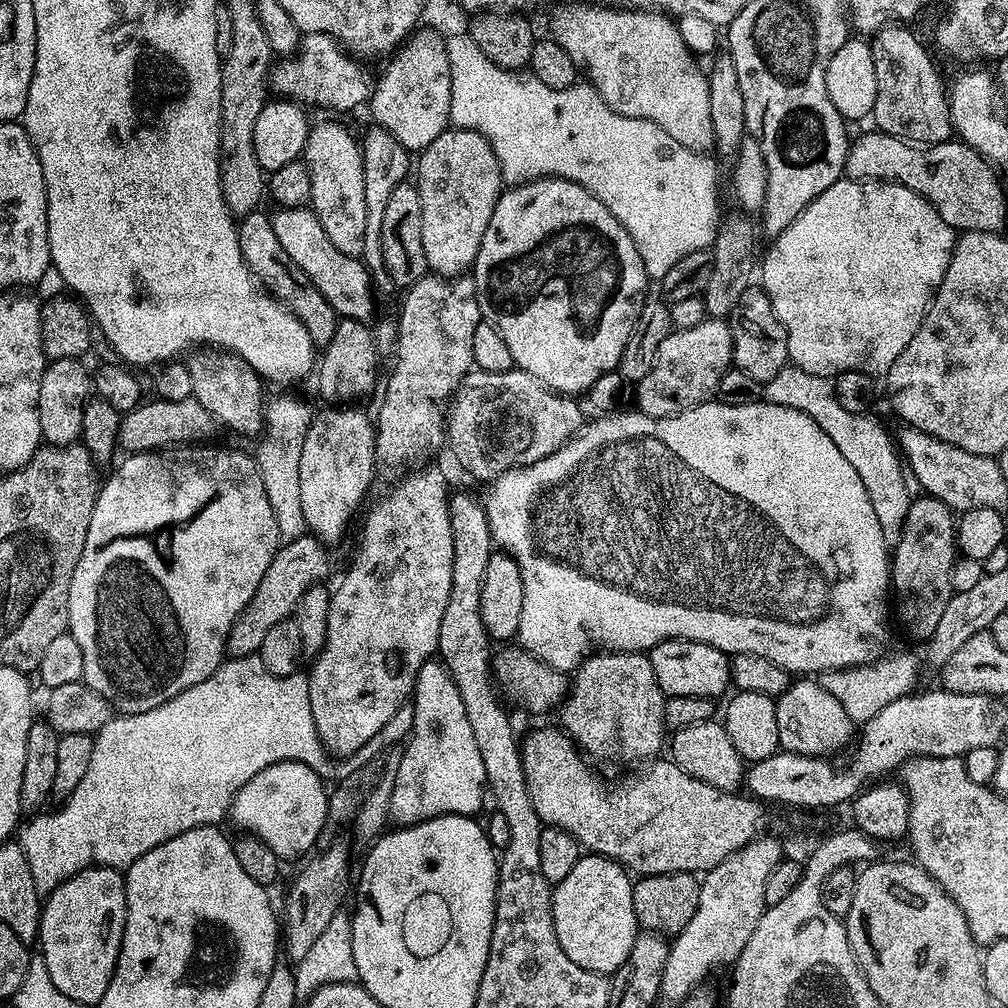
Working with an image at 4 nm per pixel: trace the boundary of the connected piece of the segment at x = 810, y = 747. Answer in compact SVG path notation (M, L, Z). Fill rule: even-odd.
M793 679L788 689L781 696L775 697L775 701L778 714L778 742L785 752L819 757L822 752L820 748L840 748L853 739L853 720L846 714L842 702L838 702L834 694L830 694L820 685L819 679Z

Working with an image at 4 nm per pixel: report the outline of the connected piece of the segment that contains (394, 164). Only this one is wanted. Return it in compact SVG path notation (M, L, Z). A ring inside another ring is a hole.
M372 126L372 129L365 134L364 140L359 145L361 152L363 173L363 189L366 196L366 230L365 246L362 253L364 267L368 269L372 283L377 289L393 287L392 279L388 277L386 266L382 262L382 217L386 211L386 201L390 194L400 184L405 183L410 176L410 153L396 138L384 128Z

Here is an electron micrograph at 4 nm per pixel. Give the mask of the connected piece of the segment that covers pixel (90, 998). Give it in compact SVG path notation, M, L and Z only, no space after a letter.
M83 868L43 897L38 955L46 962L46 970L50 970L54 986L58 986L66 998L74 998L74 1002L82 1002L85 1006L99 1005L102 994L106 994L106 986L110 986L112 971L116 968L125 918L126 886L124 872L119 868Z

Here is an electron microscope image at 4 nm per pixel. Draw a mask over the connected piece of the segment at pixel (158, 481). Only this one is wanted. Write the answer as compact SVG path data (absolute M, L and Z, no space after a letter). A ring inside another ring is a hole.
M165 446L159 450L151 452L133 452L125 455L124 461L116 468L116 473L109 478L108 481L99 485L96 493L96 501L94 502L94 510L90 514L90 530L86 534L86 546L80 555L78 566L74 570L74 578L70 582L70 594L68 595L68 632L78 642L78 646L82 646L82 666L84 674L83 683L88 685L90 690L94 690L98 694L102 694L102 698L106 698L109 704L117 713L129 716L130 714L142 714L146 710L154 710L158 706L162 706L170 698L174 698L180 692L185 692L190 686L194 686L198 682L202 682L206 678L210 678L210 674L214 674L216 669L220 667L226 656L228 647L228 635L234 626L234 622L238 618L238 614L250 602L250 598L254 598L254 590L258 590L258 586L262 582L262 578L266 574L266 570L270 566L270 562L275 558L276 553L280 551L282 545L280 543L280 531L278 530L278 522L274 518L274 510L270 506L270 498L264 489L264 483L260 477L260 466L255 459L252 460L244 452L239 452L236 448L204 448L208 446Z

